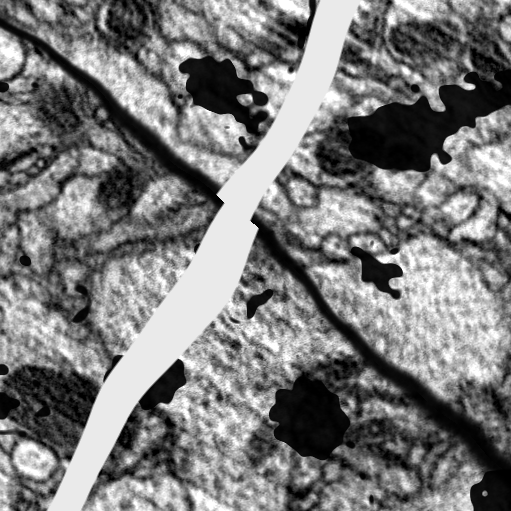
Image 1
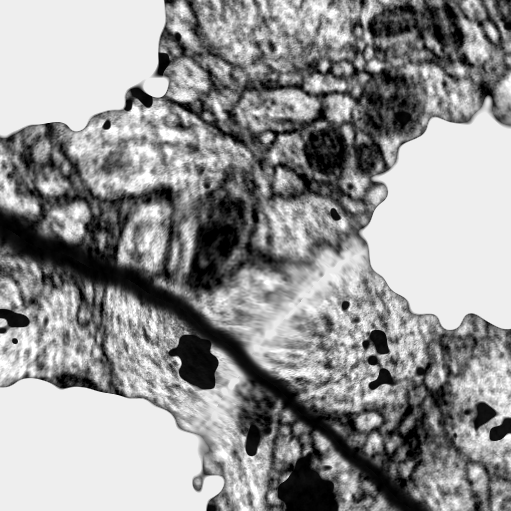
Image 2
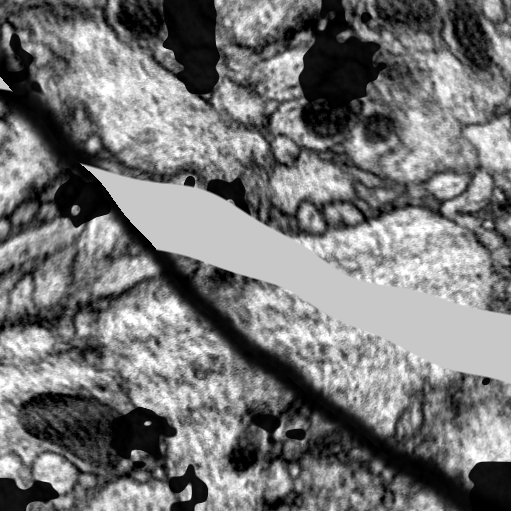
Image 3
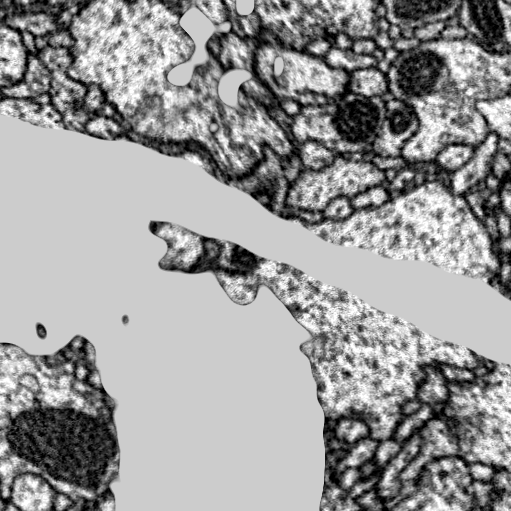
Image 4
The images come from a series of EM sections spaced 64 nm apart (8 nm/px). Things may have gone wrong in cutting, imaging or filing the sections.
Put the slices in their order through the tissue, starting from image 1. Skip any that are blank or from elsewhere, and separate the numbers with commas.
1, 3, 4, 2

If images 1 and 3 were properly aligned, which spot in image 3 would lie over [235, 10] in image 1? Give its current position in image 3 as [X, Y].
[252, 7]

